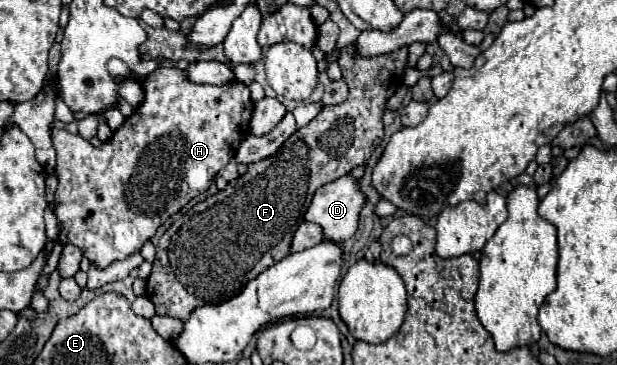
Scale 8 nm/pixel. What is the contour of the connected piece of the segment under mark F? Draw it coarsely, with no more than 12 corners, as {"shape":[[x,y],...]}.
{"shape":[[407,47],[341,49],[347,101],[157,243],[147,297],[187,321],[289,253],[315,191],[365,165]]}

